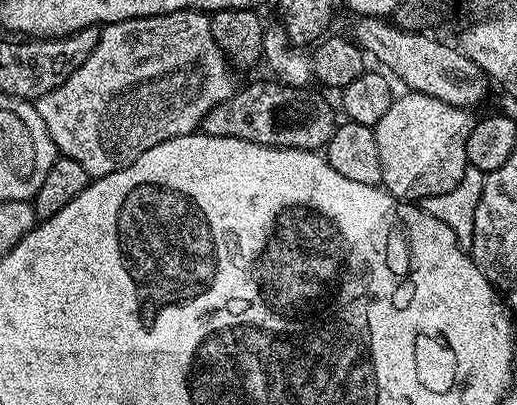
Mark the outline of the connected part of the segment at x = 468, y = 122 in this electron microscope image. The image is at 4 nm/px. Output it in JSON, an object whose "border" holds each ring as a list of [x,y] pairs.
{"border":[[[410,90],[396,95],[389,110],[374,126],[377,151],[381,157],[382,187],[397,200],[422,202],[425,198],[445,194],[461,182],[468,168],[465,142],[473,130],[476,117],[468,109],[449,106],[441,98]]]}

